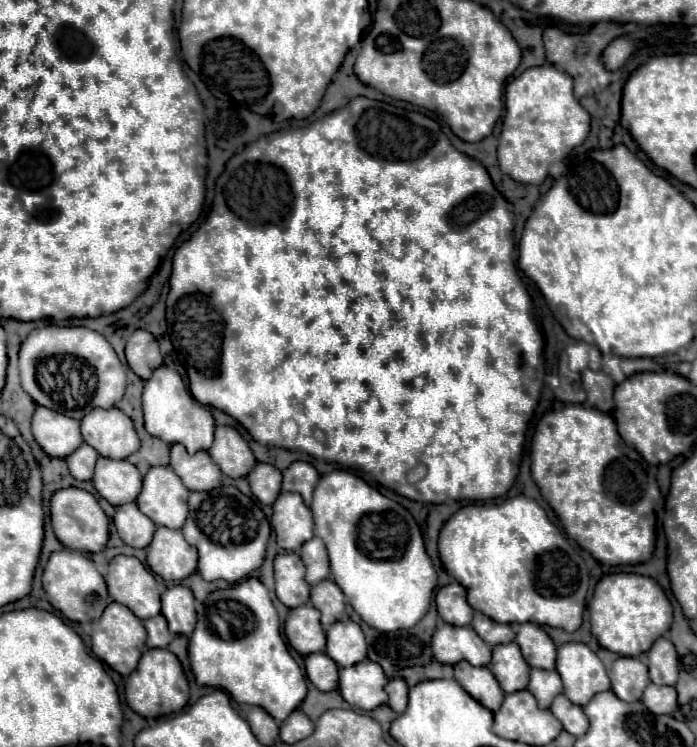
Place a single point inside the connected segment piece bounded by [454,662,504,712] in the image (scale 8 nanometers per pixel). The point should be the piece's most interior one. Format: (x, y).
(479, 682)

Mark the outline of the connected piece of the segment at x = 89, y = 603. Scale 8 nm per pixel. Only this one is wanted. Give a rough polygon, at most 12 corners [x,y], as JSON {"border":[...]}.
{"border":[[76,550],[44,568],[48,602],[72,622],[96,620],[106,582]]}

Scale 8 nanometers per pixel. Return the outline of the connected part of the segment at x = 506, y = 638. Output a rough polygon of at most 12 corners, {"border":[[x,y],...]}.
{"border":[[474,612],[472,628],[490,646],[514,640],[510,624]]}

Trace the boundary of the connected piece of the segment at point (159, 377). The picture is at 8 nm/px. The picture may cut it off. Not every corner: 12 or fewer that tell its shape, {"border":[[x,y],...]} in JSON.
{"border":[[156,368],[144,386],[146,430],[188,452],[214,440],[212,412],[182,376]]}

